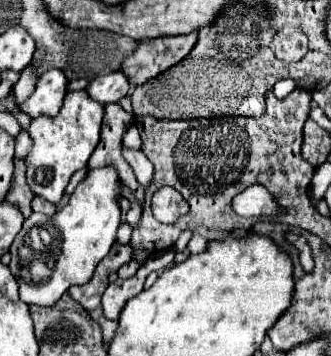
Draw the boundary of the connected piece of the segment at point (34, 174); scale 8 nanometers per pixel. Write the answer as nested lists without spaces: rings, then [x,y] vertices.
[[[70,91],[58,115],[54,117],[40,115],[38,119],[32,119],[28,133],[34,141],[34,147],[26,157],[26,167],[28,167],[26,177],[30,189],[36,195],[52,203],[58,203],[62,199],[72,173],[88,165],[88,159],[100,141],[102,117],[104,117],[104,105],[90,99],[86,91]]]

